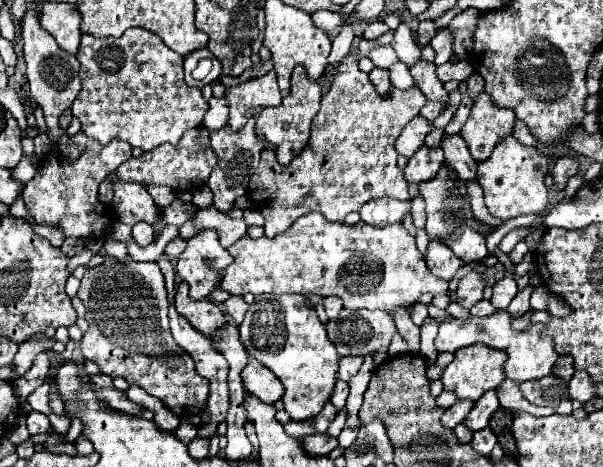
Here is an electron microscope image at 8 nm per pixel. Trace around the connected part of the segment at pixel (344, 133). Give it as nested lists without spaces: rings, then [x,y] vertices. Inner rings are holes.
[[[352,53],[346,55],[346,59],[336,69],[328,69],[324,77],[332,83],[332,87],[322,97],[320,111],[312,121],[312,137],[306,149],[300,153],[300,157],[294,157],[288,167],[276,165],[274,153],[270,149],[264,149],[260,167],[250,177],[248,195],[252,199],[252,207],[258,209],[266,219],[266,237],[276,237],[278,233],[286,231],[298,217],[312,211],[320,211],[322,215],[326,215],[328,221],[344,221],[348,213],[358,211],[364,203],[376,197],[396,197],[402,201],[410,201],[408,183],[402,177],[402,171],[396,167],[398,153],[394,149],[394,143],[404,125],[418,115],[420,107],[426,103],[426,97],[420,93],[418,87],[412,87],[408,91],[392,89],[390,97],[380,97],[368,75],[358,71],[356,55]]]

